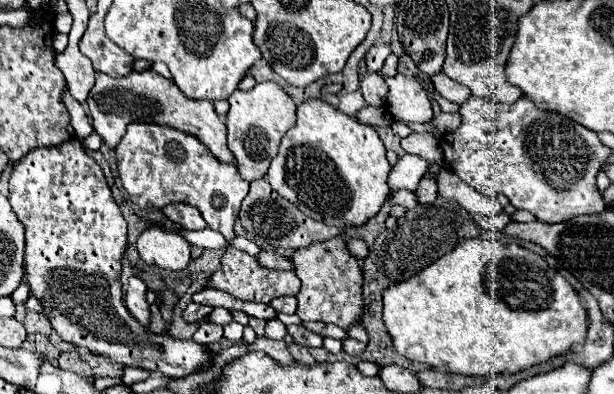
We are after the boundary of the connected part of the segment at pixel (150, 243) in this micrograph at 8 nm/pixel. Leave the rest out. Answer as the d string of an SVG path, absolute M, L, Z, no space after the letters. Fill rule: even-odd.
M149 226L137 240L139 256L159 268L183 270L189 264L189 242L161 226Z

